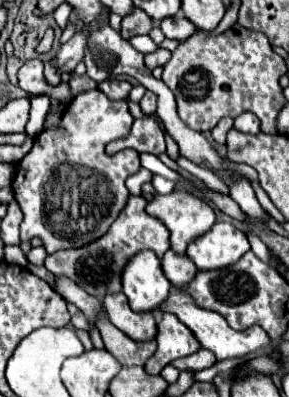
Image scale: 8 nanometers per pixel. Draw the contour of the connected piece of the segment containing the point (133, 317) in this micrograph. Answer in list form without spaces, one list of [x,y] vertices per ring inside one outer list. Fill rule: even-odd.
[[[123,292],[107,294],[103,300],[103,308],[107,312],[107,318],[117,326],[123,334],[137,342],[153,340],[157,334],[157,324],[151,312],[133,312],[129,308],[129,302]]]

